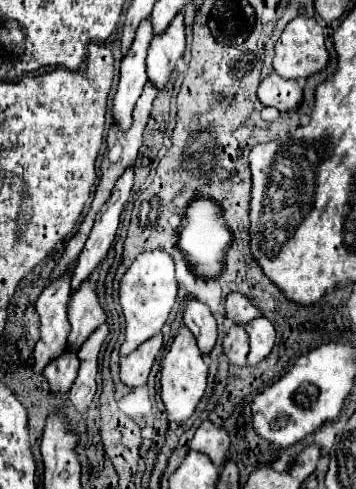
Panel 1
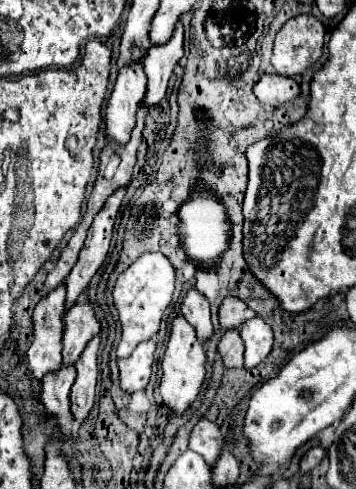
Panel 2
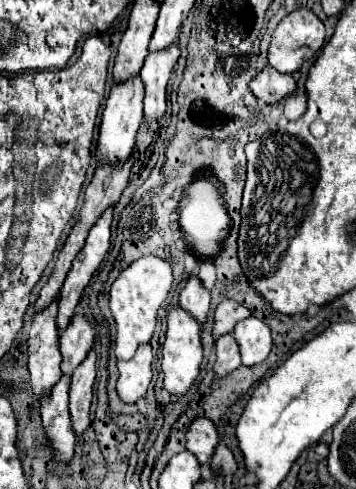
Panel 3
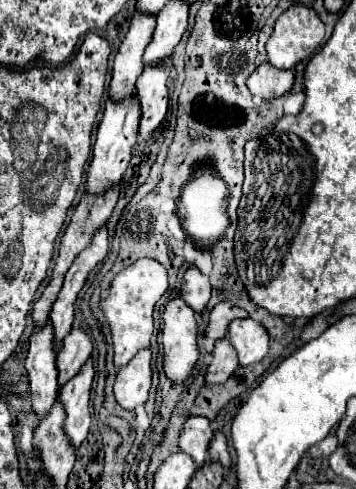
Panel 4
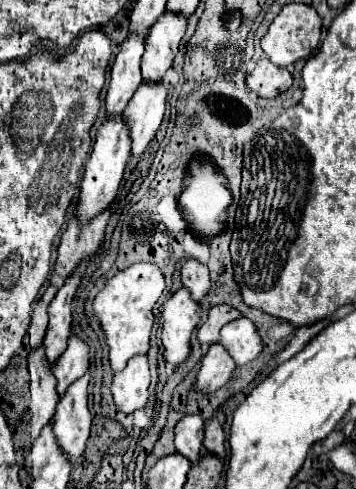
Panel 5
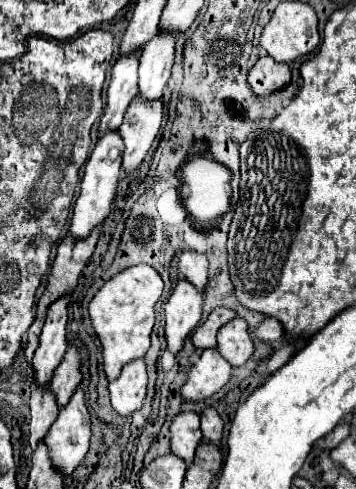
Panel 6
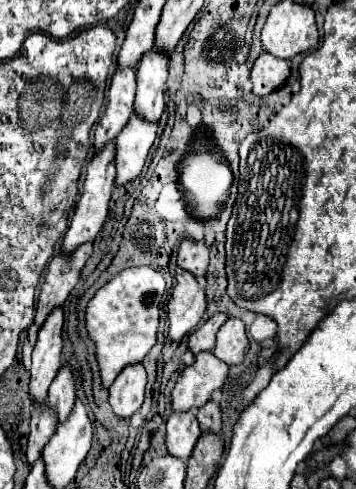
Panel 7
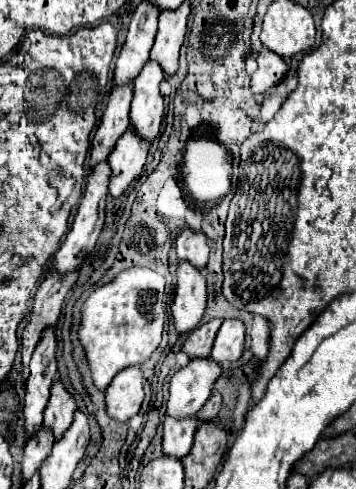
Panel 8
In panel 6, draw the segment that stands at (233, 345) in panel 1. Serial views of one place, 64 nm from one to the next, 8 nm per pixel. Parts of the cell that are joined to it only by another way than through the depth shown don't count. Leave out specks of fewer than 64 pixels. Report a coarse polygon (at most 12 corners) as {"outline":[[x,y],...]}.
{"outline":[[208,348],[188,370],[182,402],[200,402],[230,380],[232,366]]}

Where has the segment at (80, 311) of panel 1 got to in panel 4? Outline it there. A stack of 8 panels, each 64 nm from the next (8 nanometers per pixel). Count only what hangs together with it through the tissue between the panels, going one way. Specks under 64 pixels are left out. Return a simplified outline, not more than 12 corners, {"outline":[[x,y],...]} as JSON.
{"outline":[[72,328],[56,356],[58,384],[64,386],[92,354],[84,330]]}

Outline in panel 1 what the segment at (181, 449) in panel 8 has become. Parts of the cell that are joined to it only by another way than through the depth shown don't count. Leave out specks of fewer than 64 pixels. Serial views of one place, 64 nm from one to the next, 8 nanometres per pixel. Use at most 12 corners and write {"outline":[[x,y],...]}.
{"outline":[[204,420],[190,450],[206,454],[218,468],[228,460],[230,438]]}

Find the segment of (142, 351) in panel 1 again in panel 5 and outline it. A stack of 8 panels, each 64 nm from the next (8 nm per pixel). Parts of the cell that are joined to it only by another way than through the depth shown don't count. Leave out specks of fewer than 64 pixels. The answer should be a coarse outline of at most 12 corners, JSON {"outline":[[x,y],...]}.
{"outline":[[134,356],[112,380],[116,408],[144,408],[150,384],[148,358]]}

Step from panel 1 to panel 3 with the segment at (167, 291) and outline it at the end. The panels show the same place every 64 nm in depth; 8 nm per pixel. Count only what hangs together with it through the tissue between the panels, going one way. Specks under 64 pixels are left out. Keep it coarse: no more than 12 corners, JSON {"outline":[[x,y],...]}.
{"outline":[[158,256],[132,262],[110,288],[116,358],[148,344],[172,286]]}

